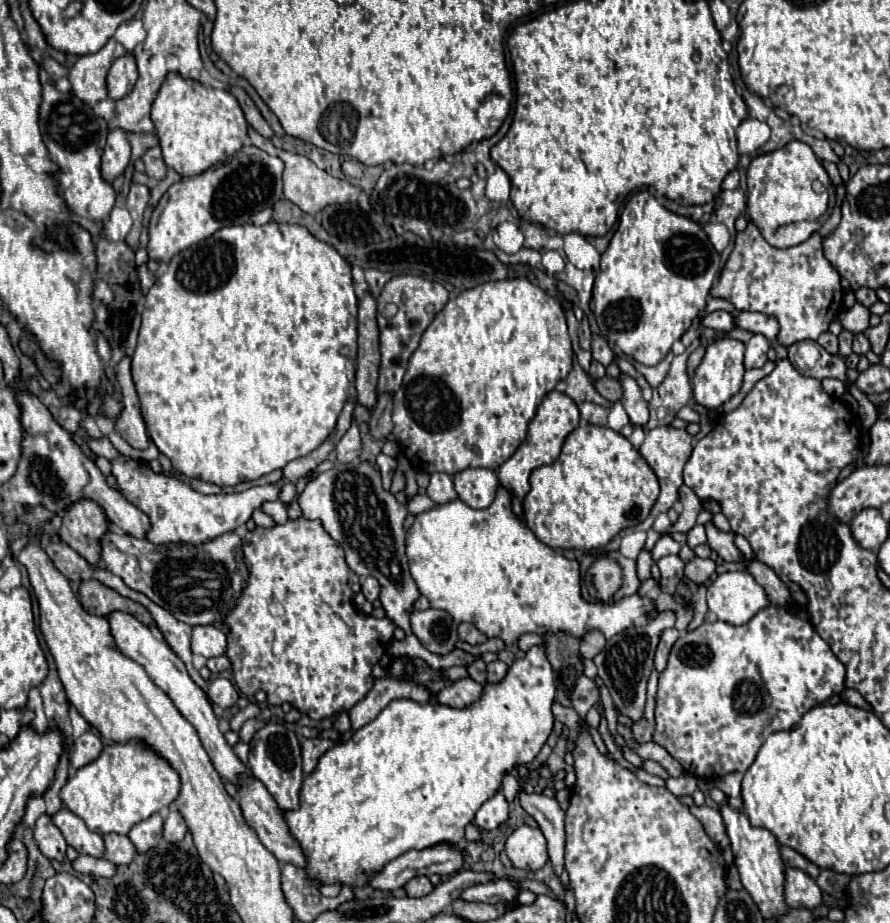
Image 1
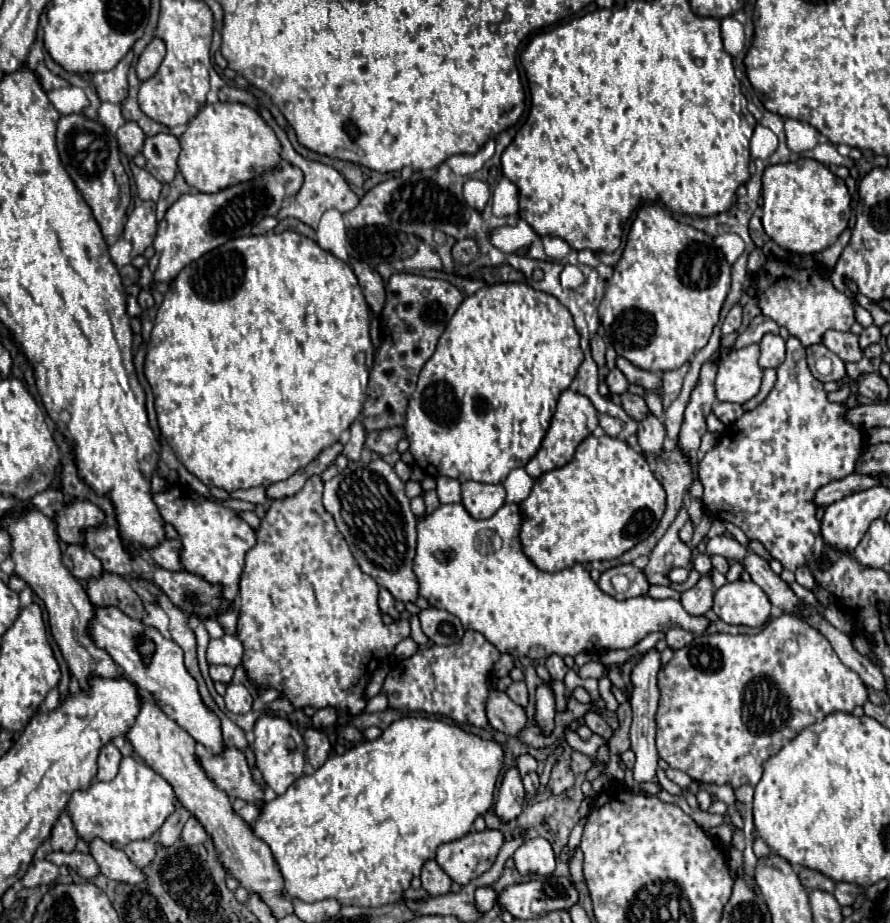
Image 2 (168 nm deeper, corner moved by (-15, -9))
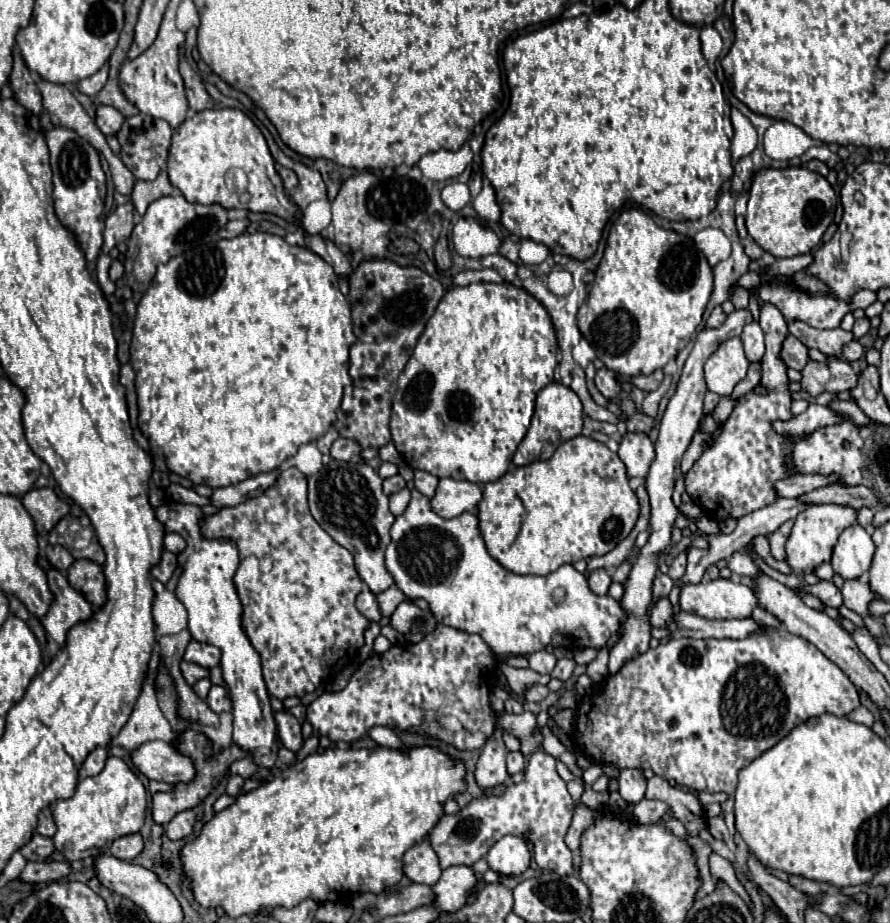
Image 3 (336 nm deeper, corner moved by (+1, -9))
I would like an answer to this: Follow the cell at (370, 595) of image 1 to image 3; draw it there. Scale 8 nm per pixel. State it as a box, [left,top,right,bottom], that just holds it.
[356,585,382,621]

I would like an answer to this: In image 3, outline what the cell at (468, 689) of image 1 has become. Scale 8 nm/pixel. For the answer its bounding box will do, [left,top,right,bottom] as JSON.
[498,711,542,755]

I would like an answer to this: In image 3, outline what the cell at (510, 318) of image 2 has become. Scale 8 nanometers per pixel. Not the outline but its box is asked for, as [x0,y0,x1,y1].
[390,283,556,485]

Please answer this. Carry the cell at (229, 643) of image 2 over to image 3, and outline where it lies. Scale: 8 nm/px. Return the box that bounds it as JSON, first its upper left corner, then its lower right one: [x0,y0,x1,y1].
[184,641,220,669]

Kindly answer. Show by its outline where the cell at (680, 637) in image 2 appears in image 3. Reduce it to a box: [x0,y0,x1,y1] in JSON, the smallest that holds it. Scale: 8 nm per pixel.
[650,597,672,627]

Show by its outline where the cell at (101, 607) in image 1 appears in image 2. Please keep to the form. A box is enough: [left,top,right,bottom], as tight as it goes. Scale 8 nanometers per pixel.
[88,573,148,619]

